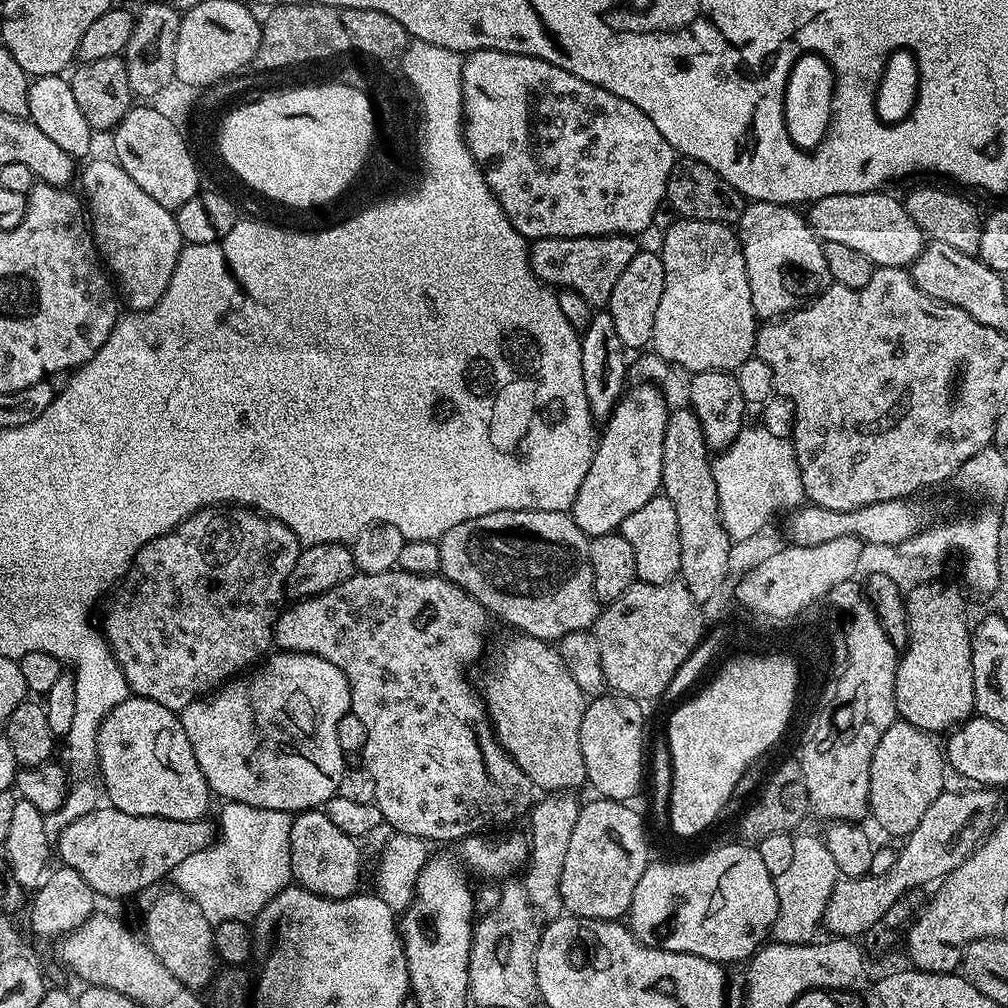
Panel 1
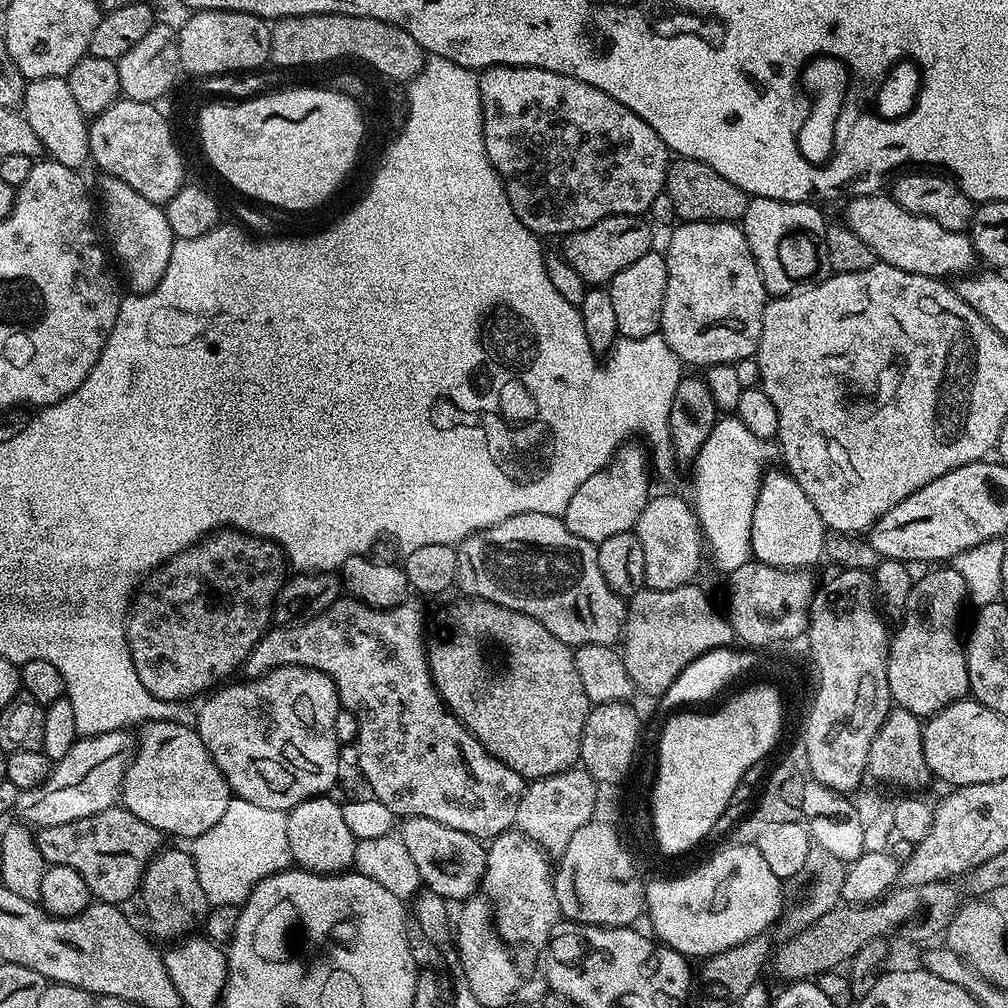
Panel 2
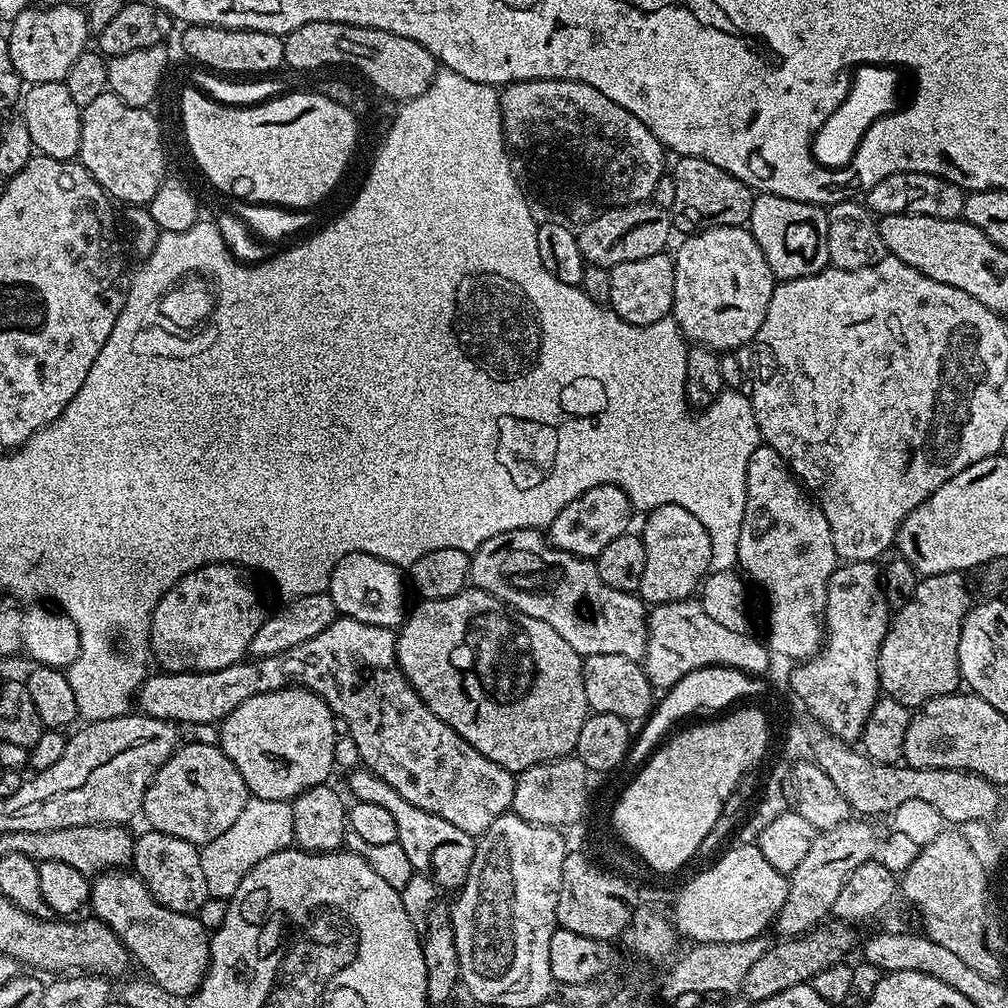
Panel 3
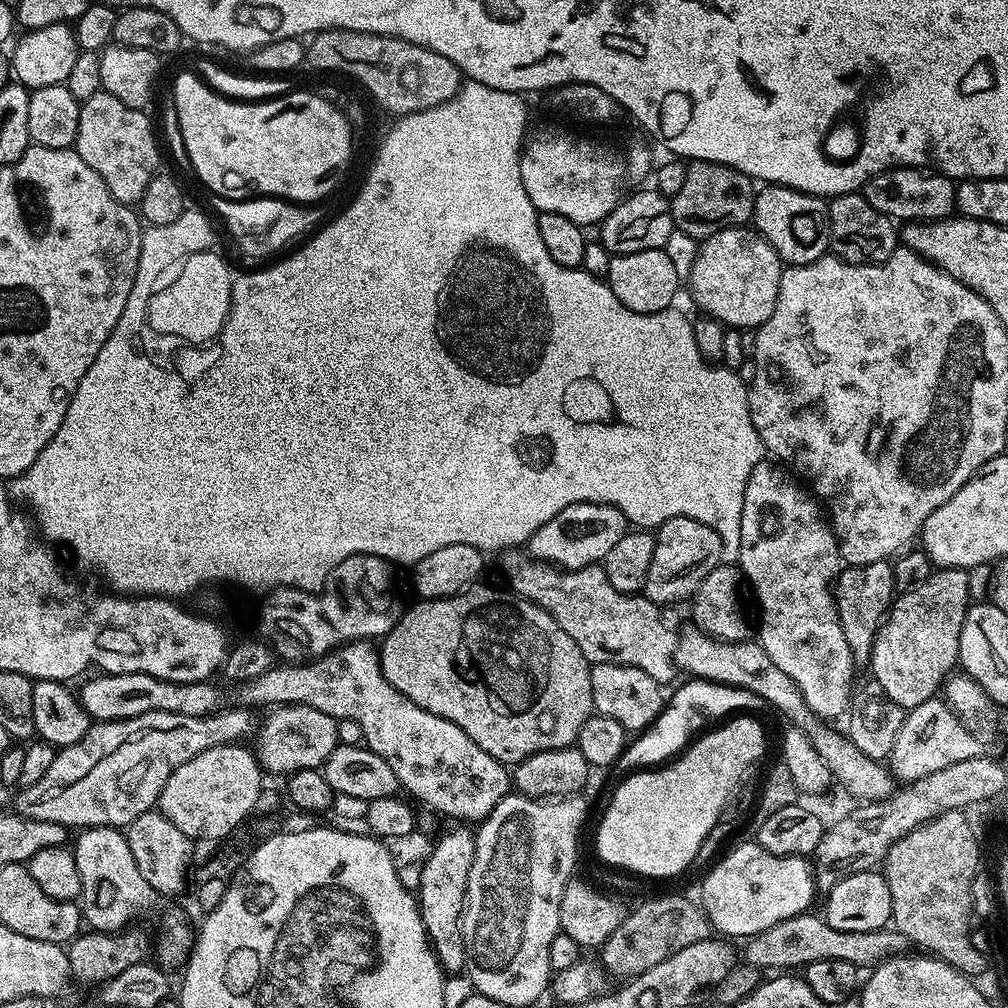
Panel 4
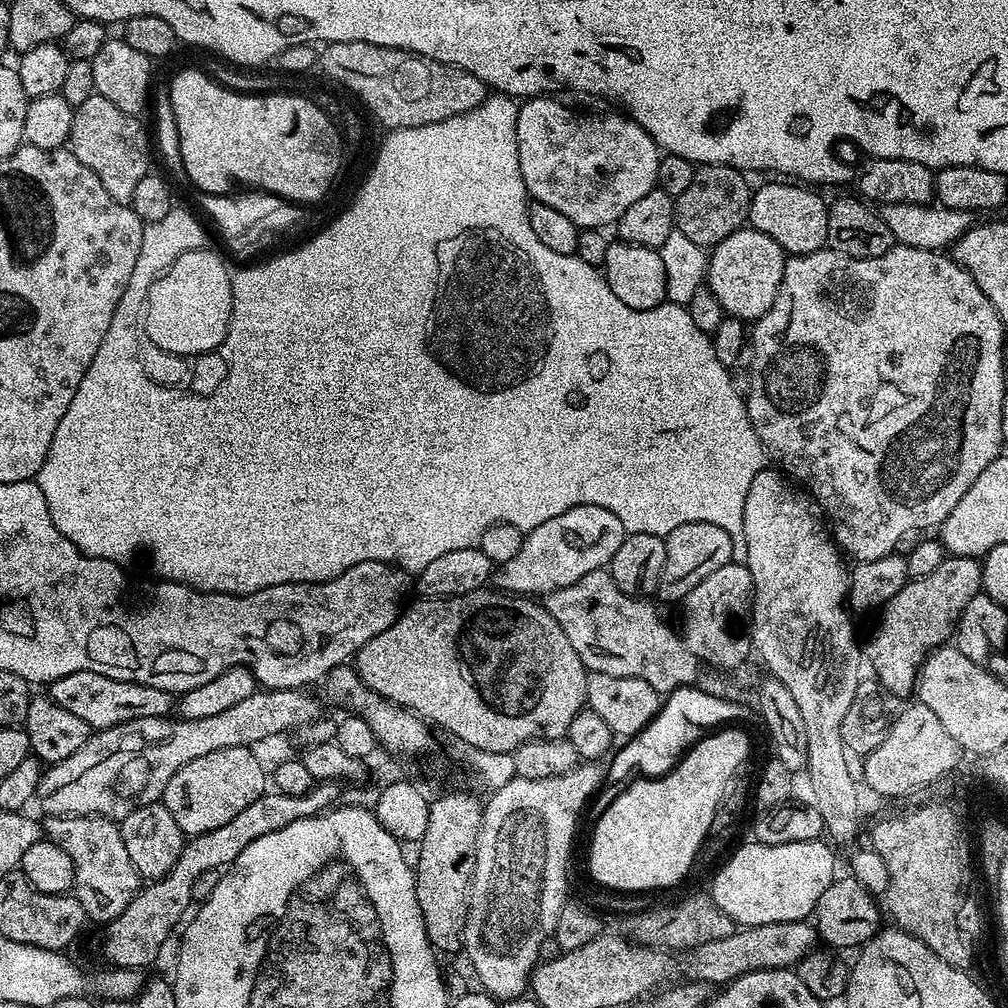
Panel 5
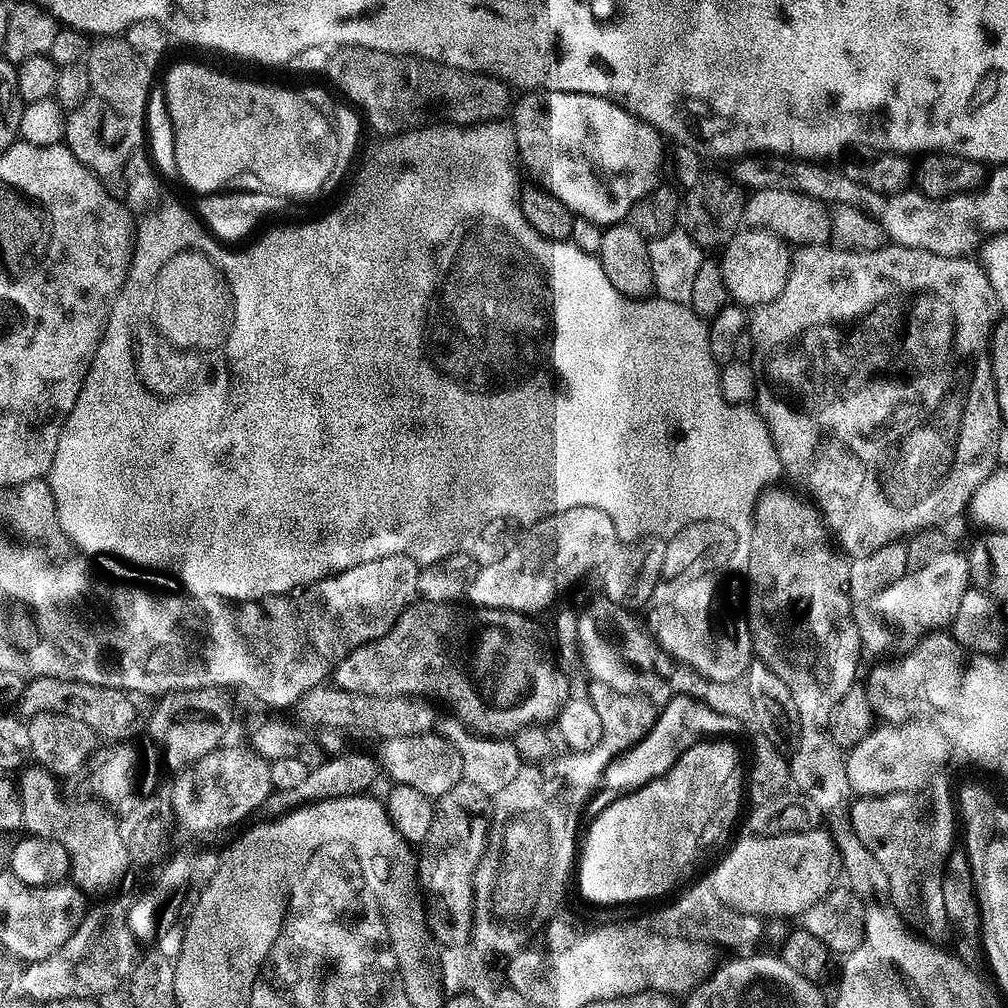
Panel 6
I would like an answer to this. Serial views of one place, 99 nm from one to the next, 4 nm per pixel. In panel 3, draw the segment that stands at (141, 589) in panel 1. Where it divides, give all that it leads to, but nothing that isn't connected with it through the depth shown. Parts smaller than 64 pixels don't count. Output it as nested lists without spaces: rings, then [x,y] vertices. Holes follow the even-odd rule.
[[[207,564],[187,572],[154,606],[150,617],[150,652],[166,672],[213,672],[239,664],[249,655],[248,647],[266,619],[260,596],[252,592],[245,573],[234,564]]]

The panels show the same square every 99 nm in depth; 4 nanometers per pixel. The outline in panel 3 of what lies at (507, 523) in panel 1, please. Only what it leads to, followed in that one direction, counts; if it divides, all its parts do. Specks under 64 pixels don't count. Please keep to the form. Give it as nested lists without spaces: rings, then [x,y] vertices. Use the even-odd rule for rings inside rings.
[[[538,528],[506,530],[506,534],[494,534],[494,538],[486,538],[486,542],[482,542],[482,546],[478,546],[470,557],[470,580],[475,587],[494,594],[494,598],[517,608],[530,618],[538,618],[554,626],[554,630],[558,630],[558,634],[562,634],[562,638],[566,638],[566,642],[570,642],[570,646],[574,646],[582,658],[618,654],[637,662],[643,661],[648,645],[648,612],[644,601],[639,595],[619,592],[614,590],[614,586],[606,586],[591,559],[556,548]]]

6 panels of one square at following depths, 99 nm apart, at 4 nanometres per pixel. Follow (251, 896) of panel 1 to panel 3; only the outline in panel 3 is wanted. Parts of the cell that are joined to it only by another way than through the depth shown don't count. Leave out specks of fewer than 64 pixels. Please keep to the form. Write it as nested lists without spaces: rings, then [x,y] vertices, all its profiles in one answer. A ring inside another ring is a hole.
[[[251,797],[241,814],[238,814],[234,825],[201,847],[202,872],[206,876],[209,897],[231,899],[249,870],[270,854],[291,847],[294,841],[291,803]]]

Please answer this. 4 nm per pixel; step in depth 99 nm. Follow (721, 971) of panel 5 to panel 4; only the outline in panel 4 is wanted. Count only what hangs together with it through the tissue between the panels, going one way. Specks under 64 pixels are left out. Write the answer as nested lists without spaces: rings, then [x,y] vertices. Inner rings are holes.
[[[811,911],[801,916],[780,920],[770,930],[762,930],[747,941],[744,948],[745,965],[757,970],[800,970],[805,964],[819,960],[841,960],[850,962],[858,970],[871,970],[890,956],[909,951],[908,939],[897,932],[895,927],[879,928],[869,932],[842,932],[834,930],[824,921],[823,915],[812,916]]]

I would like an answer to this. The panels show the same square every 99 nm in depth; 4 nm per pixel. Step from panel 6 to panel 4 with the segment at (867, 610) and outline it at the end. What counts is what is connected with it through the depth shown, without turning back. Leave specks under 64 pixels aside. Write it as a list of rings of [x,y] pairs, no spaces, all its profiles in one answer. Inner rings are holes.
[[[941,568],[933,571],[922,586],[915,590],[899,593],[893,599],[892,607],[884,617],[876,641],[872,644],[870,665],[872,676],[887,699],[894,701],[905,710],[922,706],[922,702],[933,699],[943,689],[944,681],[953,675],[960,658],[960,635],[962,622],[966,618],[972,596],[972,580],[962,568]]]

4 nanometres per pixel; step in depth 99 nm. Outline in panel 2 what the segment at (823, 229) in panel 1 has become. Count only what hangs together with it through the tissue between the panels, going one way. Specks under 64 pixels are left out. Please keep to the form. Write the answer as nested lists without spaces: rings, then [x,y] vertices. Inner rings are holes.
[[[891,195],[853,196],[844,206],[843,223],[854,230],[854,234],[858,234],[870,250],[874,250],[881,264],[898,266],[898,270],[906,270],[910,274],[937,278],[956,278],[971,273],[977,267],[978,257],[971,235],[946,230],[930,218],[910,214],[910,210],[902,210]]]

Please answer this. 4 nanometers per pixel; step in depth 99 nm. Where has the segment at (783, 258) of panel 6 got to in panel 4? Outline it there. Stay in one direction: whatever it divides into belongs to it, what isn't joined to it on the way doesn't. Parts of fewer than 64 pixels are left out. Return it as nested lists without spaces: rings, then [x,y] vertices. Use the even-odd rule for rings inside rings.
[[[748,226],[727,228],[718,234],[707,237],[699,245],[699,252],[690,275],[692,296],[696,299],[699,311],[705,316],[712,316],[732,330],[755,330],[774,314],[774,302],[780,289],[782,261],[780,255],[764,241],[759,232]]]

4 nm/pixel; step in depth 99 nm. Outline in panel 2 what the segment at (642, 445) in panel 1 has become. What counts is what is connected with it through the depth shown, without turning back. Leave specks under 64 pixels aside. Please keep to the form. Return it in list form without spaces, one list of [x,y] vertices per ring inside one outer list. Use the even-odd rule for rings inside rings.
[[[639,443],[621,444],[616,455],[609,460],[607,468],[586,478],[586,482],[578,486],[574,498],[570,498],[570,506],[566,506],[562,517],[570,534],[578,534],[578,538],[586,538],[586,542],[598,545],[614,534],[633,531],[650,499],[648,468],[650,472],[649,453]]]

